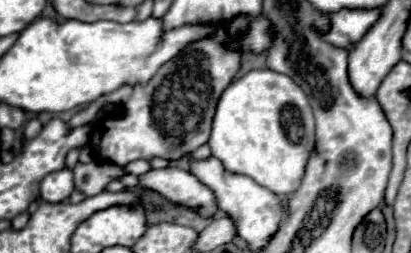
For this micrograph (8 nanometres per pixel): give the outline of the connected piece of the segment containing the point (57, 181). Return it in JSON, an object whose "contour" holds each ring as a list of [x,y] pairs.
{"contour":[[[63,168],[47,174],[41,180],[41,198],[45,202],[65,202],[73,192],[73,172]]]}

